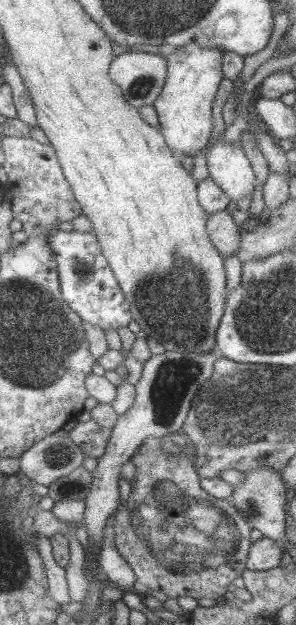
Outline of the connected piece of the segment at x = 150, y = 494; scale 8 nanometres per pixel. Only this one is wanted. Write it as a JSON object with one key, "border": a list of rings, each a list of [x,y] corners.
{"border":[[[180,430],[166,438],[150,438],[132,457],[136,466],[136,489],[131,490],[126,503],[116,513],[115,530],[120,553],[129,561],[137,575],[137,583],[132,590],[138,596],[149,596],[148,589],[162,591],[169,597],[222,598],[226,587],[241,577],[248,567],[246,560],[253,545],[248,538],[250,524],[237,514],[228,499],[206,495],[200,487],[202,477],[193,465],[196,446],[190,435]]]}

